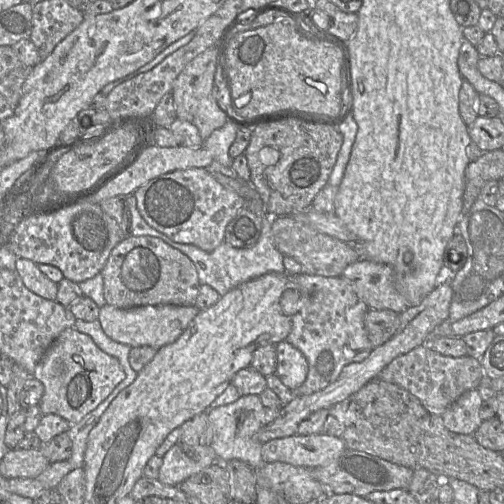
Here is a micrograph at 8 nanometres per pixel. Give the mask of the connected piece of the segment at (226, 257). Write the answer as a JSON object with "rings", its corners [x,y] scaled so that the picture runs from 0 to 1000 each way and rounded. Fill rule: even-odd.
{"rings":[[[266,385],[250,387],[250,395],[260,421],[260,468],[304,468],[315,472],[335,488],[371,506],[389,530],[397,565],[411,563],[419,567],[435,581],[437,587],[450,583],[456,575],[472,565],[516,550],[524,544],[565,540],[565,530],[562,524],[563,506],[554,500],[544,484],[540,462],[542,431],[526,419],[518,391],[508,391],[508,397],[496,397],[488,409],[518,437],[520,452],[512,478],[496,492],[466,492],[452,482],[442,480],[419,500],[409,500],[387,486],[361,484],[339,476],[333,468],[300,450],[288,438],[274,417],[272,397]]]}

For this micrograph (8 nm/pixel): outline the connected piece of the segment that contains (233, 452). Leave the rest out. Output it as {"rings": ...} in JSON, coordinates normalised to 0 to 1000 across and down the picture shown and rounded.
{"rings":[[[478,784],[466,798],[409,817],[423,855],[419,887],[431,903],[433,917],[446,919],[462,911],[478,913],[506,931],[524,921],[520,879],[508,871],[508,859],[522,845],[524,804],[514,784]]]}

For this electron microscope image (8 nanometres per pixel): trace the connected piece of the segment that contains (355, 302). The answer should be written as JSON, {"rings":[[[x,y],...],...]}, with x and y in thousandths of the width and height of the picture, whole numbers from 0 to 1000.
{"rings":[[[607,542],[575,546],[583,575],[591,577],[591,597],[581,615],[569,621],[577,629],[577,657],[565,673],[605,706],[611,718],[611,740],[603,760],[583,776],[583,786],[613,784],[635,776],[661,760],[683,726],[716,718],[740,696],[722,649],[722,627],[730,607],[708,587],[698,567],[679,550],[643,550]]]}

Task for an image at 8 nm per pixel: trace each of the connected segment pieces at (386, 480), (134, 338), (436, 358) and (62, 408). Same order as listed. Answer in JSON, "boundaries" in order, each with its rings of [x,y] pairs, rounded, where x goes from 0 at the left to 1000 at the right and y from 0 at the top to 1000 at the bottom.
{"boundaries":[[[[685,891],[667,911],[645,925],[619,931],[621,944],[639,962],[647,966],[647,974],[661,980],[702,980],[724,986],[740,974],[774,974],[780,970],[804,968],[813,962],[821,933],[772,917],[750,905],[730,901],[726,897]]],[[[210,601],[198,611],[194,633],[208,663],[230,679],[258,688],[290,685],[315,692],[349,677],[395,617],[389,607],[288,605],[234,611]]],[[[839,683],[780,712],[746,750],[796,766],[827,788],[855,821],[873,825],[919,780],[950,770],[960,746],[952,712],[929,704],[881,706]]],[[[145,647],[123,657],[105,677],[63,746],[87,766],[75,802],[85,823],[109,821],[147,843],[222,780],[246,754],[248,738],[232,710],[202,696],[177,665]]]]}

